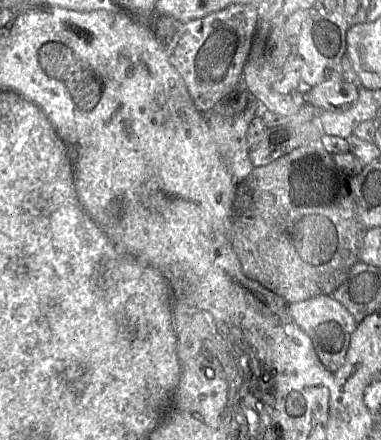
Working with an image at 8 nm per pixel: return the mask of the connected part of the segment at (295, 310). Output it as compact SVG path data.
M319 295L289 303L289 312L296 324L311 339L315 352L325 368L336 373L345 362L352 335L357 327L354 316L331 295Z

